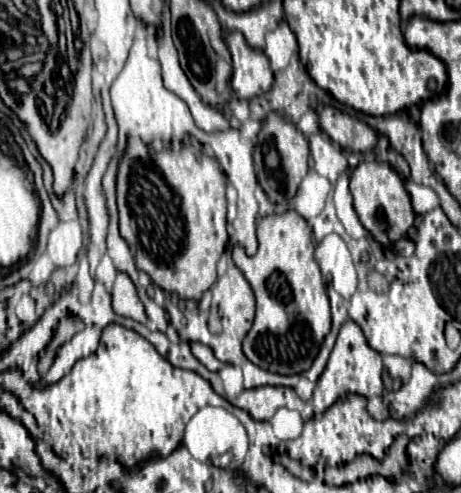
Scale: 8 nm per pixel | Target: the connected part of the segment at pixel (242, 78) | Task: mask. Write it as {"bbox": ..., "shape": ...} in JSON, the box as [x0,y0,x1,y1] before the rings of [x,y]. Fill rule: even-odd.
{"bbox":[224,31,274,99],"shape":[[[226,31],[224,41],[232,55],[232,79],[230,85],[240,99],[252,99],[270,91],[274,73],[264,51],[246,43],[240,31]]]}

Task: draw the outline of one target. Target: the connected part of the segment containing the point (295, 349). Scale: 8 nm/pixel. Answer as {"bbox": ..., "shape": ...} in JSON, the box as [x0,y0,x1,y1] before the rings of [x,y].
{"bbox":[232,209,332,373],"shape":[[[290,209],[260,217],[256,231],[260,243],[256,255],[246,255],[244,247],[238,243],[232,249],[236,267],[244,273],[256,295],[256,319],[244,339],[242,351],[252,363],[272,373],[304,373],[310,369],[332,321],[326,283],[314,259],[312,227]]]}

